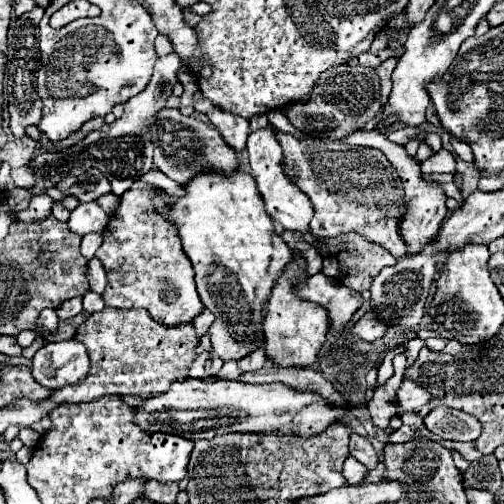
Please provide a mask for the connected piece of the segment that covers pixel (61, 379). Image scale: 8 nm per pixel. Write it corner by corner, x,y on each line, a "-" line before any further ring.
77,339
43,345
33,357
33,377
37,383
57,389
79,383
89,373
89,355

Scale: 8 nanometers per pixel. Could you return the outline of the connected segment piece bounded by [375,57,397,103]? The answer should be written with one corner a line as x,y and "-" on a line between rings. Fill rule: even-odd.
389,57
389,59
387,59
387,61
383,61
383,63
379,65
379,67
375,67
375,71
377,71
379,79
381,79
381,91
383,91
383,103
385,103
387,95
389,95
389,85
391,85
391,73
393,73
395,65
397,65
397,57

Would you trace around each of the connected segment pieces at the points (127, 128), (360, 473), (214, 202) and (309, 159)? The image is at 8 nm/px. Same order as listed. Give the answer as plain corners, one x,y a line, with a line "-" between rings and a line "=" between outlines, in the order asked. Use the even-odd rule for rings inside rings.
177,53
159,57
149,85
145,87
145,91
141,91
139,95
131,97
125,103
123,117
115,119
109,125
103,125
99,131
91,131
85,139
81,139
79,143
75,143
67,149
53,151
53,153
47,151
47,153
39,153
37,157
33,157
27,163
27,167
33,171
35,185
29,187
27,193
31,197
35,197
39,193
45,193
47,189
53,189
61,179
65,179
69,175
71,169
97,167
105,175
111,175
113,193
123,195
139,175
145,175
153,167
153,145
149,143
149,135
145,135
145,123
149,123
149,119
153,119
153,115
165,105
165,99
171,95
171,89
177,81
179,69
181,69
181,59
=
347,457
343,465
343,477
347,479
349,485
359,485
365,477
365,467
355,457
=
201,171
187,185
183,185
185,195
175,197
161,191
153,195
153,205
157,213
161,213
167,221
171,221
181,237
181,245
185,255
189,257
195,269
195,283
203,305
217,317
211,325
211,347
213,351
225,359
241,359
249,355
253,349
263,345
263,315
261,303
269,299
271,289
283,267
293,259
291,249
273,231
273,221
265,213
263,199
255,187
255,181
245,171
233,171
225,175
221,171
=
277,131
283,147
283,169
285,175
311,199
315,215
309,223
313,235
329,239
343,233
359,233
367,241
385,247
393,257
407,255
407,243
399,235
401,217
405,215
403,185
379,149
353,147
339,141
307,139
299,141
293,135

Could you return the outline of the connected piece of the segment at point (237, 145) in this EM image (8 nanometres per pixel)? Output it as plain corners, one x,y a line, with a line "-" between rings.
199,93
199,97
193,95
193,105
195,111
205,113
209,117
209,121
217,127
217,131
221,133
221,137
225,139
225,143
235,151
235,153
245,153
245,143
249,137
249,121
237,115
231,115
227,111
221,111
219,107
213,107
205,97

